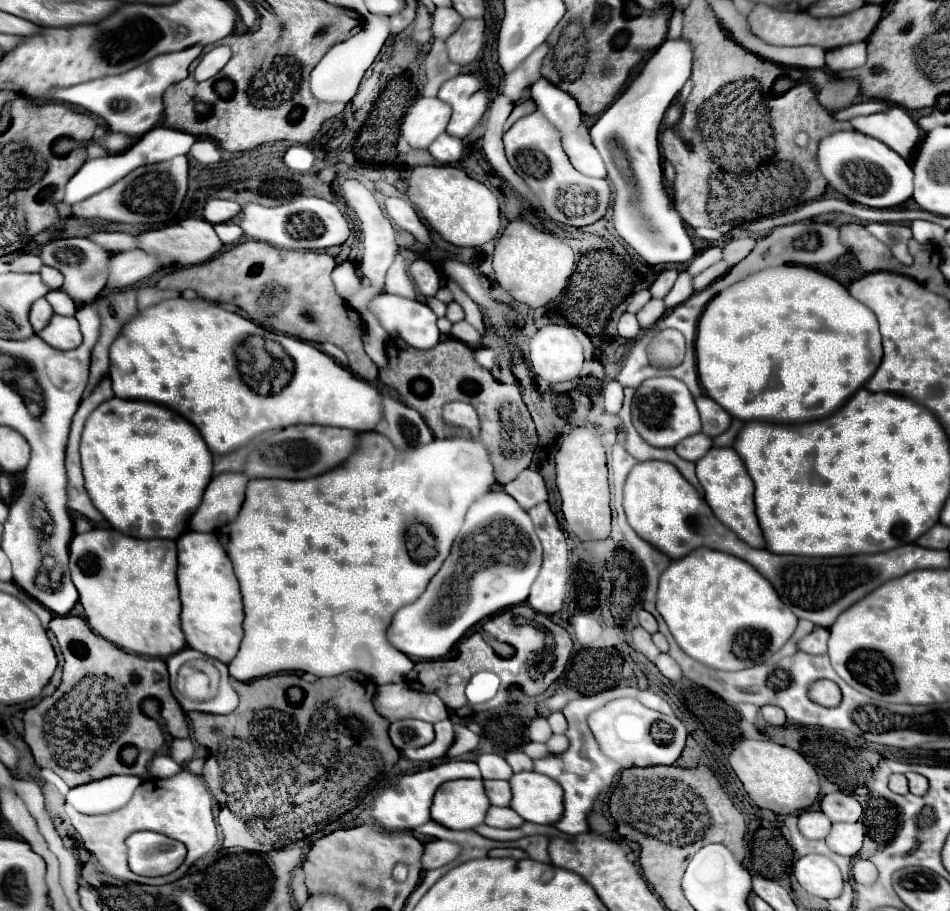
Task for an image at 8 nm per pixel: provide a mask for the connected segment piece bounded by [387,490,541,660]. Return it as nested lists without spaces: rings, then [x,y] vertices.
[[[491,490],[469,508],[451,554],[427,590],[393,616],[387,640],[417,660],[443,658],[473,624],[505,606],[525,602],[539,568],[541,544],[529,514],[503,490]]]

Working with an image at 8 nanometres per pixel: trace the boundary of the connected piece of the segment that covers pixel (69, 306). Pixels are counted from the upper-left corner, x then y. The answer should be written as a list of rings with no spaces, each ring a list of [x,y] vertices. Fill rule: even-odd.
[[[51,290],[47,296],[45,296],[53,308],[55,314],[61,314],[61,316],[73,316],[77,312],[77,306],[75,302],[63,292],[63,290]]]

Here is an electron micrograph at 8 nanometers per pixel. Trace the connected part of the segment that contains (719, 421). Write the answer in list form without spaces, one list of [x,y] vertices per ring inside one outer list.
[[[709,396],[695,398],[695,404],[697,404],[697,410],[701,414],[701,426],[703,426],[701,432],[703,434],[715,438],[729,428],[731,416],[721,406],[717,406],[717,402],[713,402]]]

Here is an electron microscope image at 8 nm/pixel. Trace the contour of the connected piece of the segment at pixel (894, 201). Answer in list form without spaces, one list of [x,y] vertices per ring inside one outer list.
[[[841,130],[825,136],[817,148],[817,166],[831,188],[863,206],[893,208],[913,194],[913,172],[909,162],[877,138],[869,138],[857,130]]]

